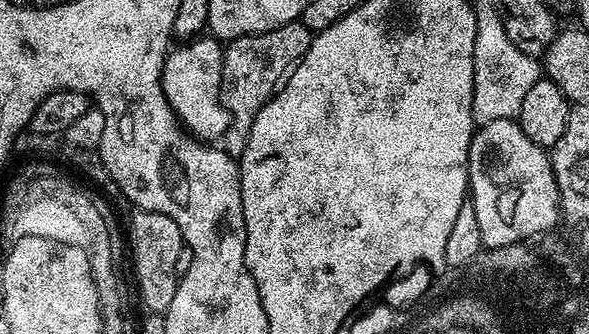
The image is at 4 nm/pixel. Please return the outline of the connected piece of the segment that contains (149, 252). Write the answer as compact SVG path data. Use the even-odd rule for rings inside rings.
M134 209L132 213L133 219L129 222L129 246L133 249L137 290L141 293L141 302L146 306L146 311L164 315L165 310L171 308L171 300L175 300L177 291L179 267L182 265L181 250L183 254L181 233L171 216L138 209Z

